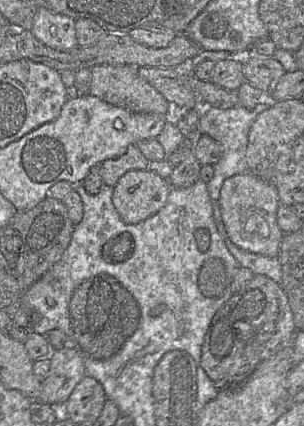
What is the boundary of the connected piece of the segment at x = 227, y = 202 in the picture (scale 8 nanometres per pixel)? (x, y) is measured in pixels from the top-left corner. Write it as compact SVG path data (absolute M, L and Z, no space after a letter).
M250 172L232 176L222 185L218 205L227 234L237 247L263 256L279 256L285 234L277 224L281 204L273 185Z

